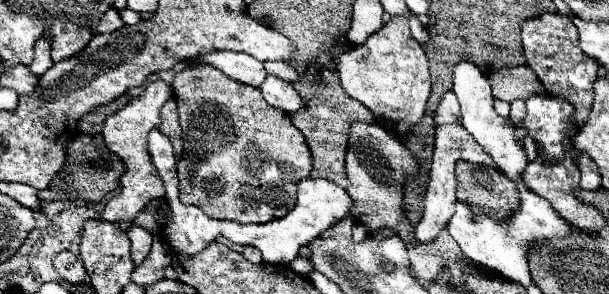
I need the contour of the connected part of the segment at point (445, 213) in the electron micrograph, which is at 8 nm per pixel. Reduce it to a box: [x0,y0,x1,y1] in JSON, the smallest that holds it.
[414,123,496,243]

